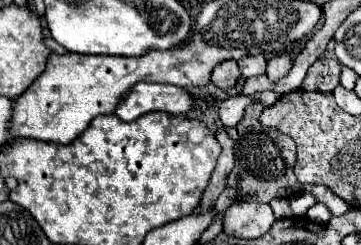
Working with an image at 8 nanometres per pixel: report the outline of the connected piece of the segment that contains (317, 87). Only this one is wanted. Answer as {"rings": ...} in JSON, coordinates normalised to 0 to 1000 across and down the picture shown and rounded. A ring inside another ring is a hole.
{"rings":[[[892,233],[881,241],[848,298],[842,331],[837,331],[837,355],[842,371],[892,371],[892,380],[909,380],[920,371],[936,331],[942,331],[942,257],[920,233]]]}

